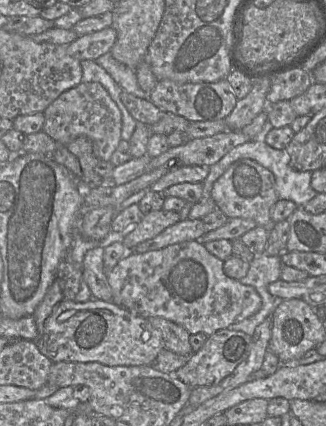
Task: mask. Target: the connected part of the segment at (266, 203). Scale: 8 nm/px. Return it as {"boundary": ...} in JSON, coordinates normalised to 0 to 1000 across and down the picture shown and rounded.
{"boundary":[[[736,373],[656,427],[647,465],[699,512],[773,514],[788,531],[825,538],[831,493],[853,469],[844,415],[831,401],[770,373]]]}

